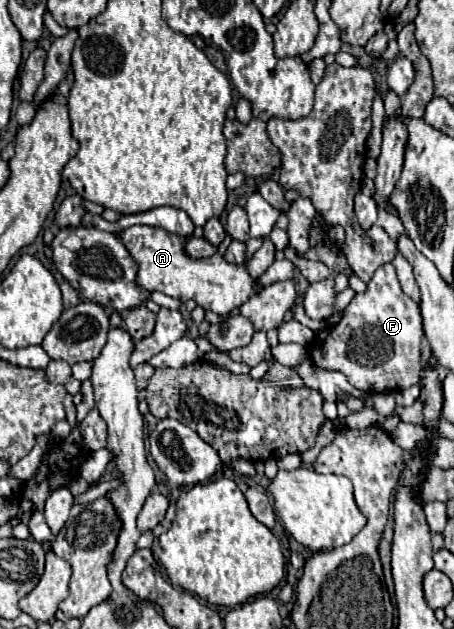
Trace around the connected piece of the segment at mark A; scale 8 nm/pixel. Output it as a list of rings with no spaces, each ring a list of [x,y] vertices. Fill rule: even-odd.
[[[132,226],[120,232],[126,248],[132,252],[134,260],[138,262],[138,284],[146,290],[158,290],[182,302],[194,300],[204,310],[212,310],[220,316],[228,316],[234,308],[240,308],[248,298],[256,296],[262,288],[256,278],[252,278],[244,264],[230,264],[224,260],[226,240],[220,244],[218,252],[204,260],[194,260],[186,256],[182,236],[172,236],[166,230],[152,228],[152,226]]]

